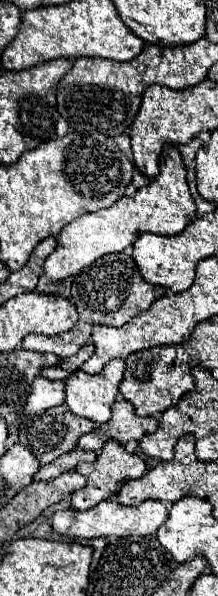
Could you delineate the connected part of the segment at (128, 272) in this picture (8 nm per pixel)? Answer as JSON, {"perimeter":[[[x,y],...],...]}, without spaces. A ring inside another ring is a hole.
{"perimeter":[[[124,251],[104,255],[104,257],[96,259],[90,267],[86,267],[78,275],[74,275],[72,301],[74,301],[74,305],[78,307],[78,313],[80,313],[80,319],[78,319],[76,327],[70,329],[68,333],[60,335],[60,337],[46,337],[46,335],[36,335],[36,333],[26,335],[24,341],[22,341],[22,349],[38,351],[38,353],[56,353],[58,357],[70,357],[90,339],[92,325],[98,323],[98,325],[122,327],[134,315],[148,309],[152,305],[152,301],[162,297],[164,293],[166,293],[164,287],[146,283],[142,279],[132,255],[128,255]]]}

